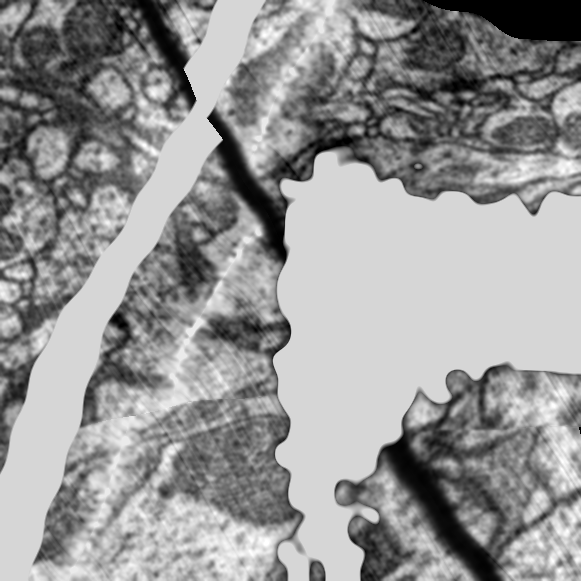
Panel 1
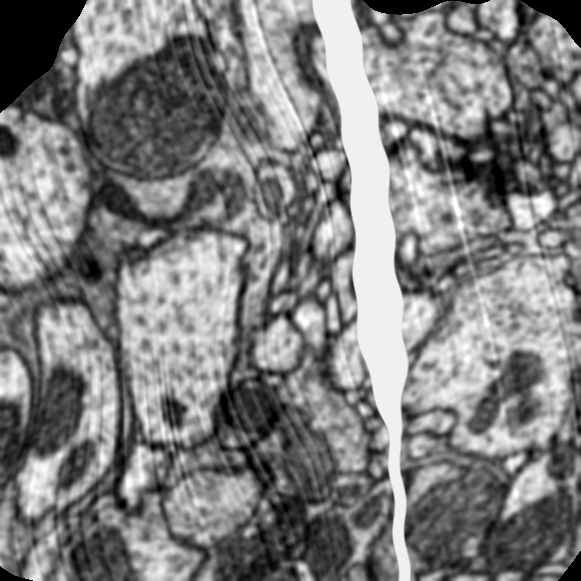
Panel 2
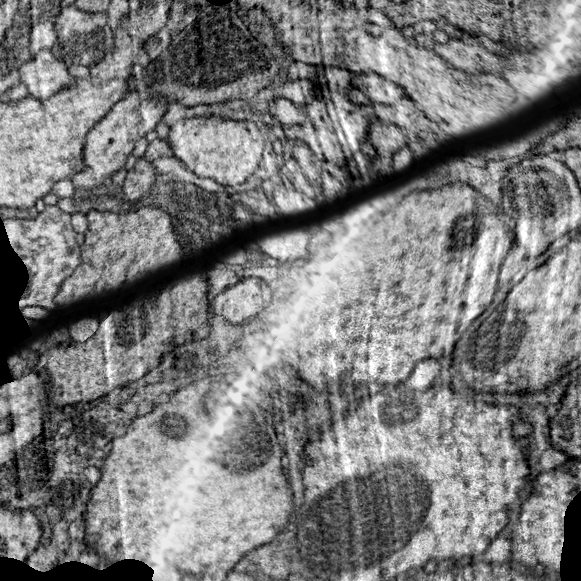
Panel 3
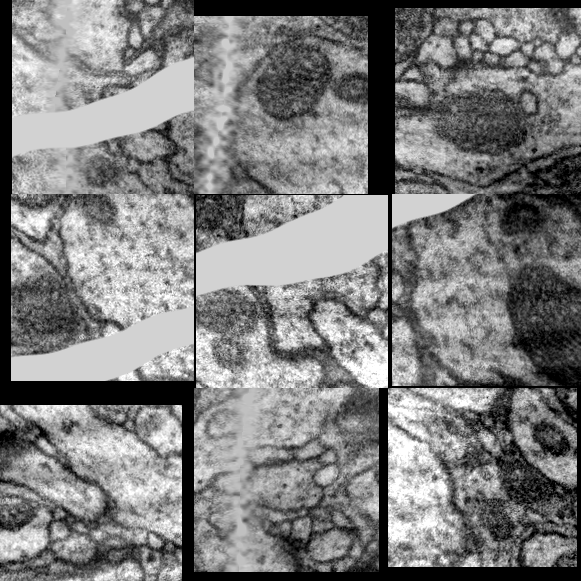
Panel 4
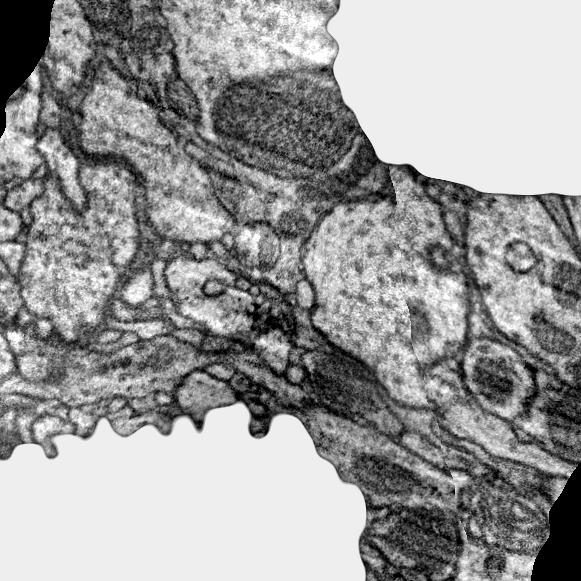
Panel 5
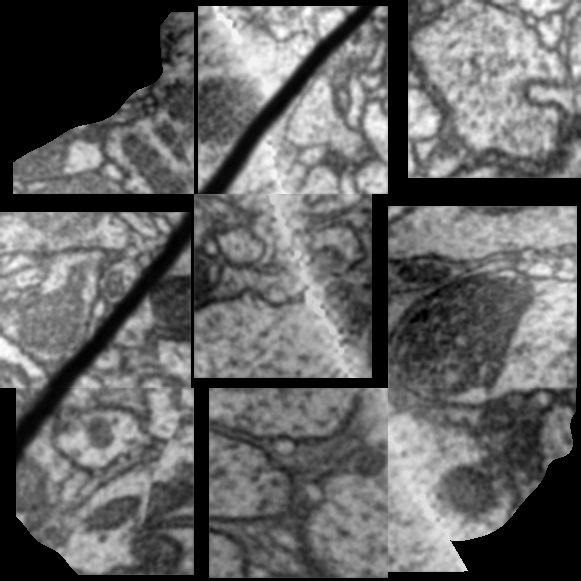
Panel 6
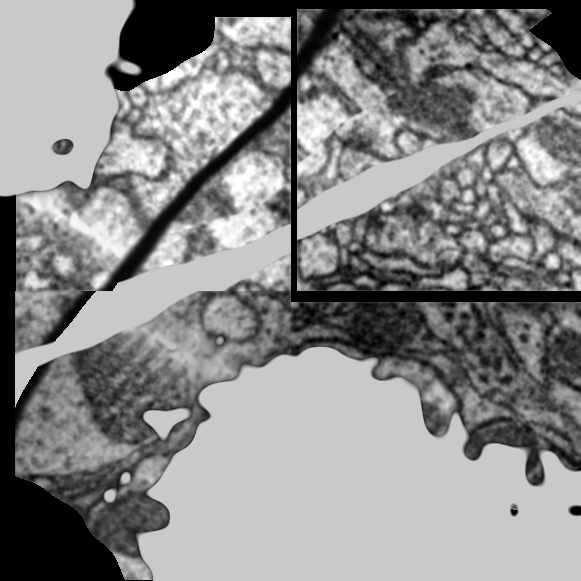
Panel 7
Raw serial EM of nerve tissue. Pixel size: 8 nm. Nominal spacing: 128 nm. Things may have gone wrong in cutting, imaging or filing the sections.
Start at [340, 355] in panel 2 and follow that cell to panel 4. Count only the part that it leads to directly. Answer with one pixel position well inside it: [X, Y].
[9, 530]

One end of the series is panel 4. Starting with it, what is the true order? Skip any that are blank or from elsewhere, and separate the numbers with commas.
4, 3, 7, 1, 5, 6, 2

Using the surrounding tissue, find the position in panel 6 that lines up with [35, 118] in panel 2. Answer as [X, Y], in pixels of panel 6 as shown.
[498, 450]

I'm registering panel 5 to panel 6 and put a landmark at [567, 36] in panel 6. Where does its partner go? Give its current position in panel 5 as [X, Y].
[19, 178]

